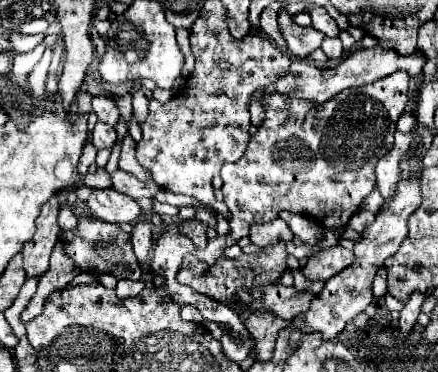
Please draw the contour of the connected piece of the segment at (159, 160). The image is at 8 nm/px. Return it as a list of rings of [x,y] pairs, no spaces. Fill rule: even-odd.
[[[212,36],[210,46],[204,40],[206,62],[196,62],[194,74],[190,76],[186,88],[180,90],[170,102],[160,104],[156,100],[150,100],[150,116],[140,126],[142,140],[136,144],[136,160],[152,174],[154,182],[160,188],[174,194],[194,196],[228,216],[226,206],[214,198],[212,178],[220,174],[220,168],[224,164],[236,162],[244,154],[246,144],[250,142],[250,100],[260,86],[270,86],[280,76],[286,76],[290,58],[274,42],[258,36],[252,36],[252,44],[250,38],[236,40],[236,46],[222,46],[218,42],[222,42],[222,36],[216,36],[216,46],[212,44]],[[240,44],[244,44],[244,60],[228,66],[226,70],[220,70],[214,64],[214,56],[228,56]]]

